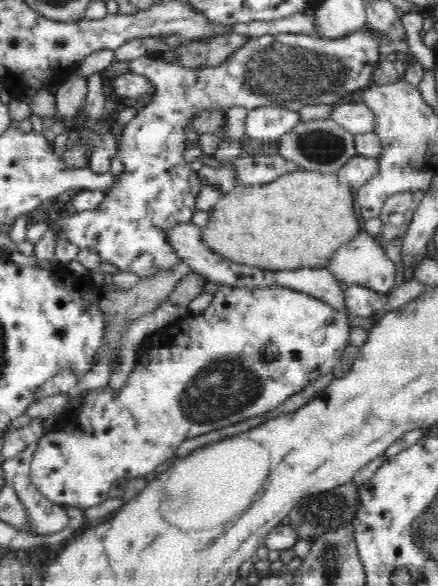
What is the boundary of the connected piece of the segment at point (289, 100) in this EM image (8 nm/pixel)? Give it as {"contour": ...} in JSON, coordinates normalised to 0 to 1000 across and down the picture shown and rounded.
{"contour":[[[831,48],[817,55],[811,55],[806,60],[799,60],[797,63],[790,63],[788,67],[774,68],[774,70],[735,70],[731,67],[717,67],[710,60],[696,61],[696,60],[678,60],[678,58],[637,58],[637,60],[607,60],[600,63],[594,63],[591,67],[575,67],[566,70],[564,80],[550,82],[550,87],[543,87],[539,90],[539,96],[530,96],[530,102],[521,102],[516,109],[507,109],[507,113],[493,116],[493,118],[479,118],[479,116],[466,116],[463,119],[457,118],[438,118],[432,114],[420,114],[409,109],[409,106],[397,108],[374,108],[370,104],[345,101],[342,97],[336,97],[333,94],[329,97],[320,97],[313,102],[301,102],[299,106],[292,106],[292,121],[297,126],[311,126],[313,130],[324,130],[326,133],[333,133],[340,138],[340,143],[347,147],[354,147],[358,157],[363,157],[363,162],[356,164],[356,177],[347,177],[342,184],[333,184],[333,188],[317,191],[315,196],[311,196],[285,217],[283,222],[279,222],[279,229],[274,229],[274,235],[269,239],[263,237],[263,247],[260,254],[265,254],[265,266],[274,268],[274,273],[283,280],[283,292],[274,299],[260,300],[260,307],[256,307],[256,314],[249,316],[247,324],[240,328],[240,338],[237,343],[228,348],[226,355],[219,355],[219,358],[205,362],[192,362],[192,363],[167,363],[160,367],[153,374],[144,375],[144,392],[146,392],[146,408],[155,410],[155,415],[164,416],[164,420],[174,422],[174,427],[178,430],[183,428],[210,428],[210,433],[224,435],[224,442],[228,442],[231,449],[242,449],[256,452],[256,456],[265,456],[267,464],[297,464],[297,468],[311,468],[315,474],[320,474],[317,481],[324,481],[326,478],[356,478],[356,476],[381,476],[384,473],[397,473],[402,464],[409,462],[413,440],[409,435],[409,430],[402,430],[390,416],[393,410],[393,399],[400,396],[402,387],[420,387],[420,386],[438,386],[443,384],[438,381],[438,375],[443,375],[443,363],[450,360],[450,341],[438,334],[438,290],[436,278],[425,276],[425,265],[434,263],[434,259],[425,254],[429,253],[429,225],[434,225],[434,218],[441,218],[443,215],[443,201],[452,201],[452,198],[461,198],[461,191],[475,191],[477,189],[509,189],[516,191],[525,184],[534,181],[557,183],[566,189],[584,189],[589,184],[644,184],[651,189],[662,189],[667,193],[678,193],[680,189],[689,188],[689,184],[696,184],[699,181],[769,181],[779,176],[779,167],[790,164],[792,160],[804,160],[804,157],[817,157],[817,154],[836,155],[847,145],[847,138],[852,137],[854,123],[858,123],[858,118],[865,114],[865,109],[870,106],[870,99],[865,99],[863,87],[858,87],[858,82],[863,82],[863,75],[868,72],[868,65],[858,67],[856,63],[847,61],[847,58],[856,58],[858,55],[849,55],[849,51]]]}

